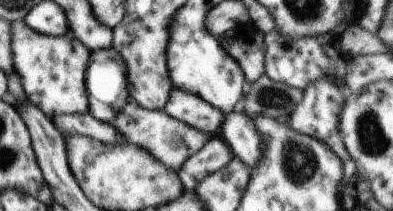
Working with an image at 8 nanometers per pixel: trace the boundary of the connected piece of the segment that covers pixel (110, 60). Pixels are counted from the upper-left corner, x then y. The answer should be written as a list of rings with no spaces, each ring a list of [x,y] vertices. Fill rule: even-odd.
[[[113,46],[90,52],[86,88],[91,115],[113,123],[119,110],[131,99],[125,60]]]

